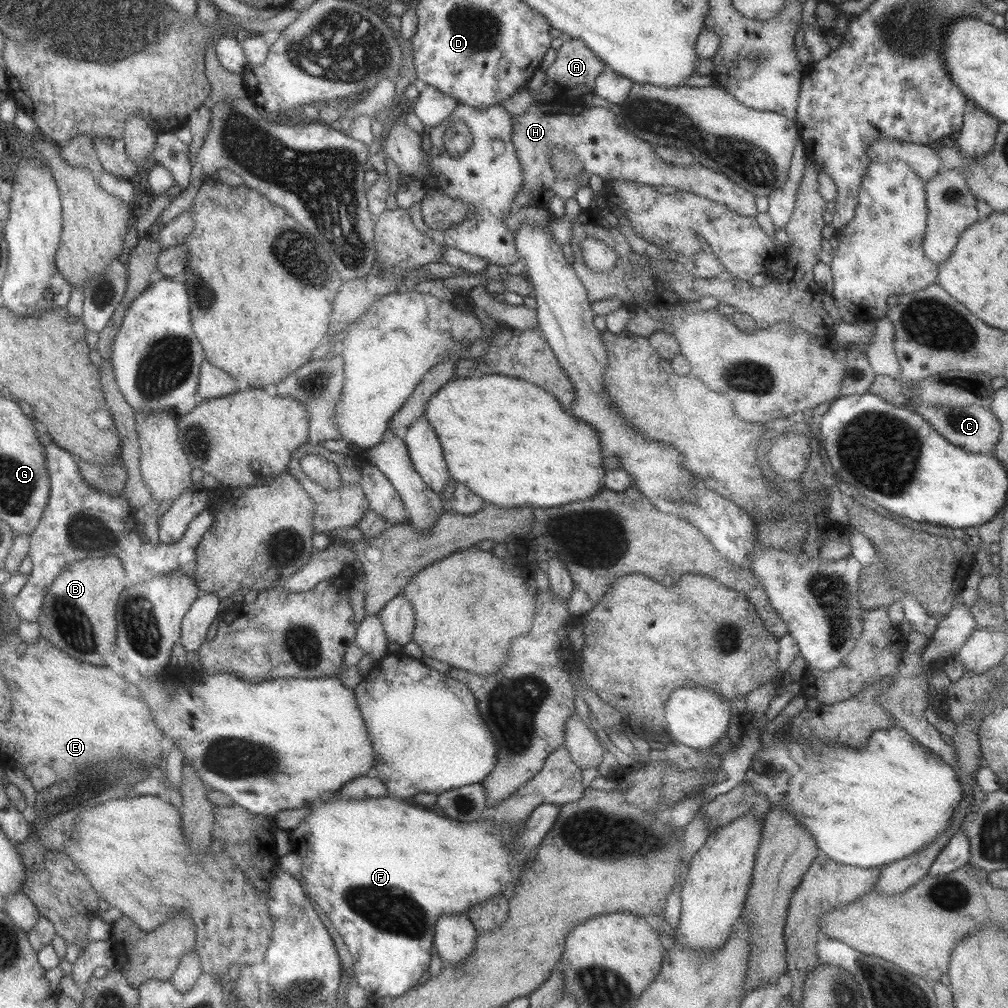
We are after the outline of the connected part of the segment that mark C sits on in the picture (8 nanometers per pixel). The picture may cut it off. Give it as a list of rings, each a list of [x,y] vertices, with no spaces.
[[[909,400],[907,405],[919,413],[927,422],[942,436],[949,444],[953,444],[967,450],[969,453],[989,453],[995,448],[999,442],[1001,425],[995,418],[995,415],[988,407],[981,405],[975,406],[953,406],[949,402],[945,404],[926,404],[920,400]]]

